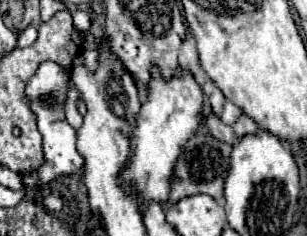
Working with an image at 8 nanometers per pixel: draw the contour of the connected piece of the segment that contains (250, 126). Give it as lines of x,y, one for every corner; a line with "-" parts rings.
240,115
240,119
234,123
234,133
238,135
238,139
242,137
242,135
254,135
254,133
258,133
258,125
248,117
248,115

